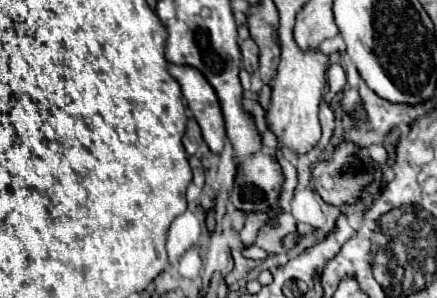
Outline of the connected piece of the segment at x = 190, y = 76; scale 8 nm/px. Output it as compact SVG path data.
M169 63L169 73L179 81L183 97L203 131L205 143L213 153L221 153L225 141L225 121L215 89L209 85L205 75L191 65Z

